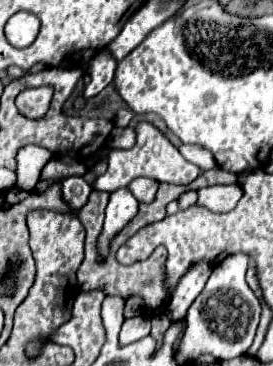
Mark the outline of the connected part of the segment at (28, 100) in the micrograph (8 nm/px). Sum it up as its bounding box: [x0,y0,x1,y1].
[17,86,53,118]

